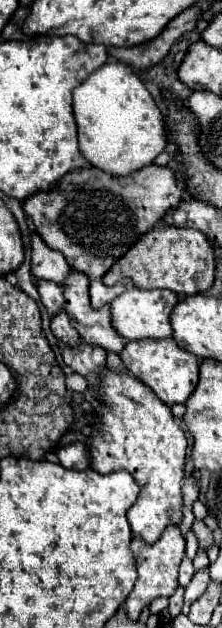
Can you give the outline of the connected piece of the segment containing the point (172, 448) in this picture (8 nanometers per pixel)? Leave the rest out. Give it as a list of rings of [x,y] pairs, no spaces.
[[[104,367],[104,371],[100,373],[100,385],[102,387],[98,387],[98,393],[102,395],[100,403],[104,405],[104,409],[102,413],[96,415],[96,421],[92,425],[92,435],[88,441],[90,467],[98,473],[112,473],[124,469],[134,477],[134,481],[140,487],[140,495],[136,503],[128,509],[128,521],[134,535],[142,537],[146,543],[154,543],[168,525],[182,521],[182,479],[184,479],[186,435],[176,423],[170,407],[162,403],[156,397],[156,393],[136,377]]]

